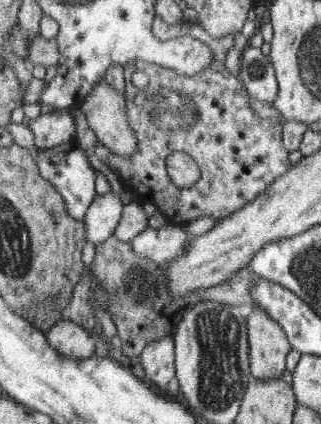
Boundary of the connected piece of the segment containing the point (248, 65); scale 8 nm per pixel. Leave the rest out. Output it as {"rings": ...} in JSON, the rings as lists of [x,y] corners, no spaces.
{"rings":[[[247,46],[242,52],[240,72],[247,92],[259,103],[273,104],[277,99],[277,80],[269,56],[263,56],[261,49]]]}

